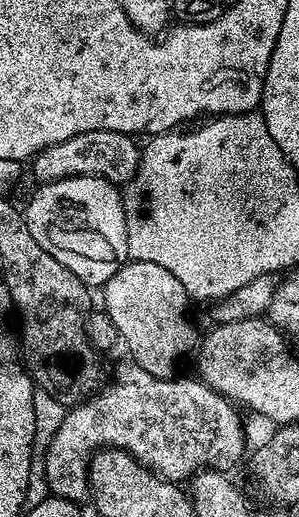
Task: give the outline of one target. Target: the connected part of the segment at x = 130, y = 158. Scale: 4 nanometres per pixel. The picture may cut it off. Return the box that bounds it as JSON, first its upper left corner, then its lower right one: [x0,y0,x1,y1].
[33,130,139,183]

